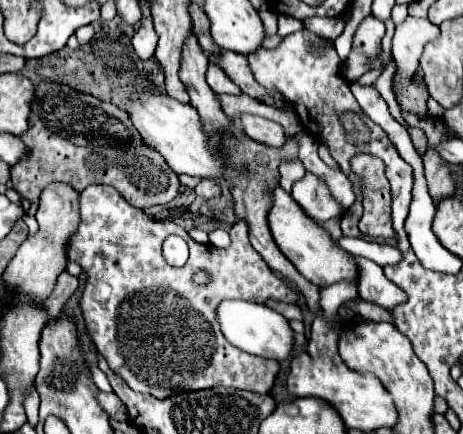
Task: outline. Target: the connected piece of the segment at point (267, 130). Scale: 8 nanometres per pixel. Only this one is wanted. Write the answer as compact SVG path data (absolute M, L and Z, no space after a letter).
M248 113L240 115L238 121L240 121L242 131L254 141L274 145L274 147L282 147L286 143L286 135L282 133L282 127L274 121L262 119L258 115L248 115Z

